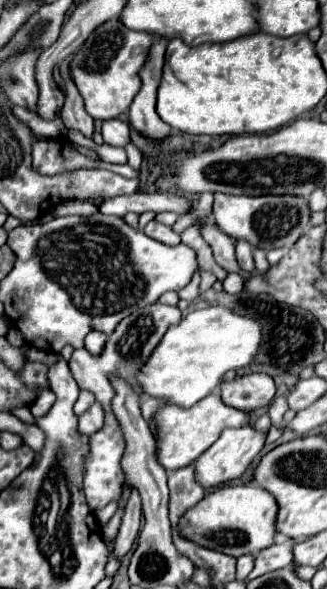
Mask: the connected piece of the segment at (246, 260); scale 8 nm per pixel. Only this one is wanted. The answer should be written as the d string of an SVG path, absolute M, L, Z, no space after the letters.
M235 241L235 253L237 253L237 261L239 265L253 273L255 271L255 261L253 261L253 247L247 241Z

